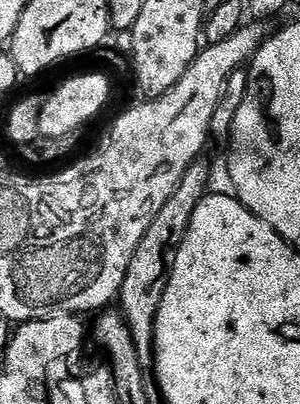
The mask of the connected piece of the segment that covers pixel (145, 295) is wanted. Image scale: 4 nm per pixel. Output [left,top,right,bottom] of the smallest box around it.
[119,160,213,368]

